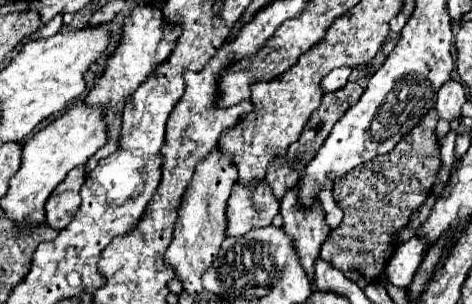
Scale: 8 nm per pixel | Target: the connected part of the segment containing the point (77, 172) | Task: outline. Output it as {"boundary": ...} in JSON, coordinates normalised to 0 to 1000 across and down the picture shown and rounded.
{"boundary":[[[176,543],[159,549],[142,569],[138,595],[121,609],[121,622],[108,635],[100,655],[95,694],[100,694],[100,740],[117,760],[129,760],[142,747],[142,734],[155,720],[159,694],[167,688],[172,648],[167,648],[167,615],[180,595]]]}

